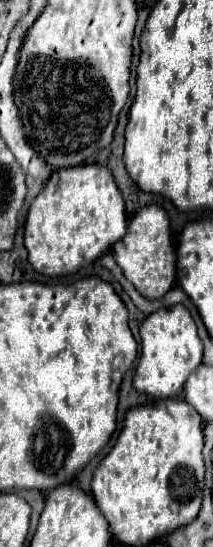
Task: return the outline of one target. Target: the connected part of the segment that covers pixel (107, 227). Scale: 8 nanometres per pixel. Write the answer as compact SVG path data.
M100 164L56 170L42 192L34 198L26 224L24 246L30 264L46 276L72 274L108 252L126 234L126 212L122 194L108 168Z

